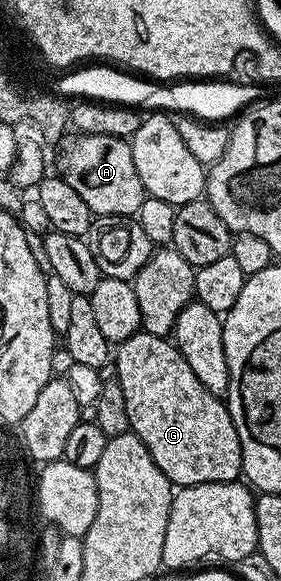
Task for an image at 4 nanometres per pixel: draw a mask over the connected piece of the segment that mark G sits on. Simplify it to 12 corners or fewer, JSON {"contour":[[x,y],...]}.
{"contour":[[140,329],[113,375],[131,430],[180,488],[233,483],[226,402]]}

